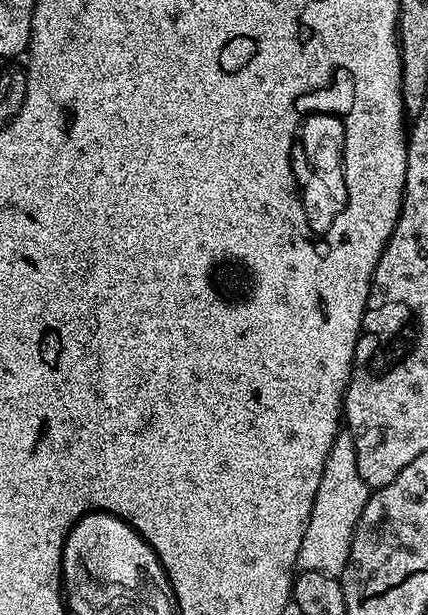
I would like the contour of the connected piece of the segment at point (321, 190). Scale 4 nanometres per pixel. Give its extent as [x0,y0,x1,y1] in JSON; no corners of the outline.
[298,113,346,235]

